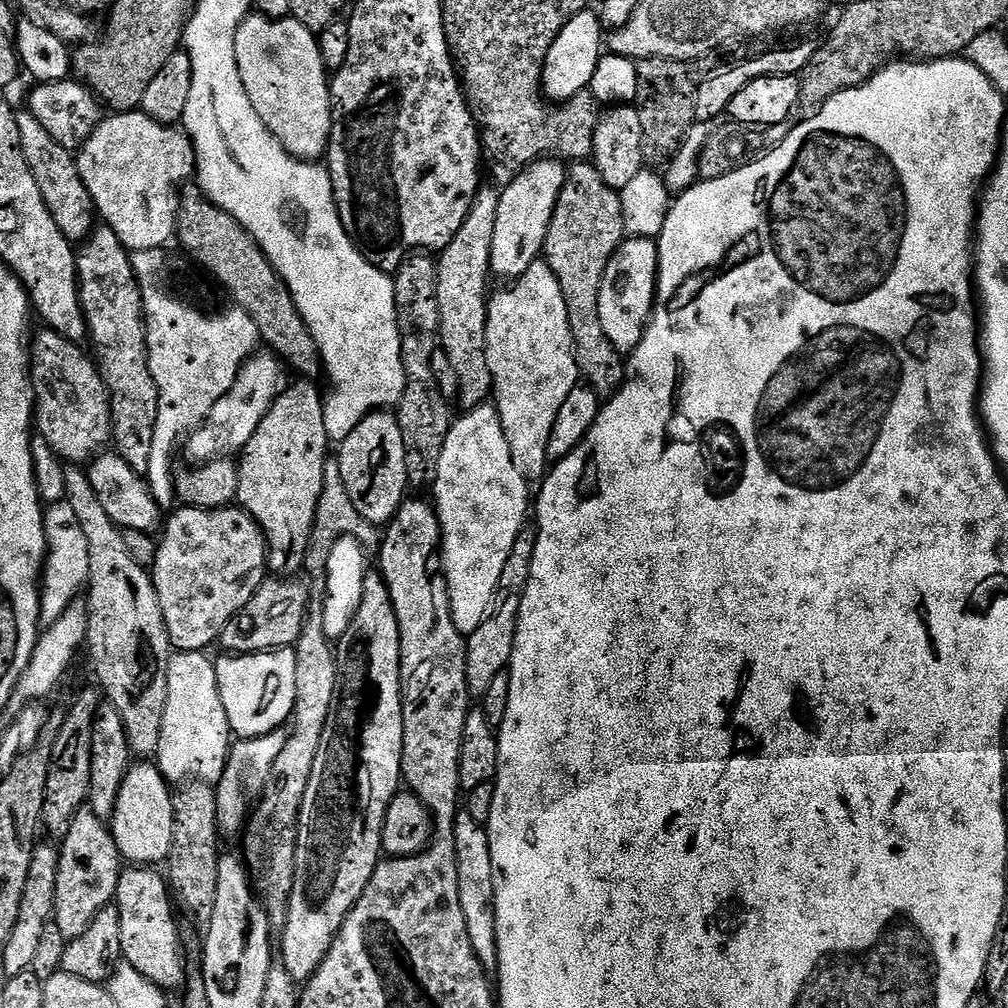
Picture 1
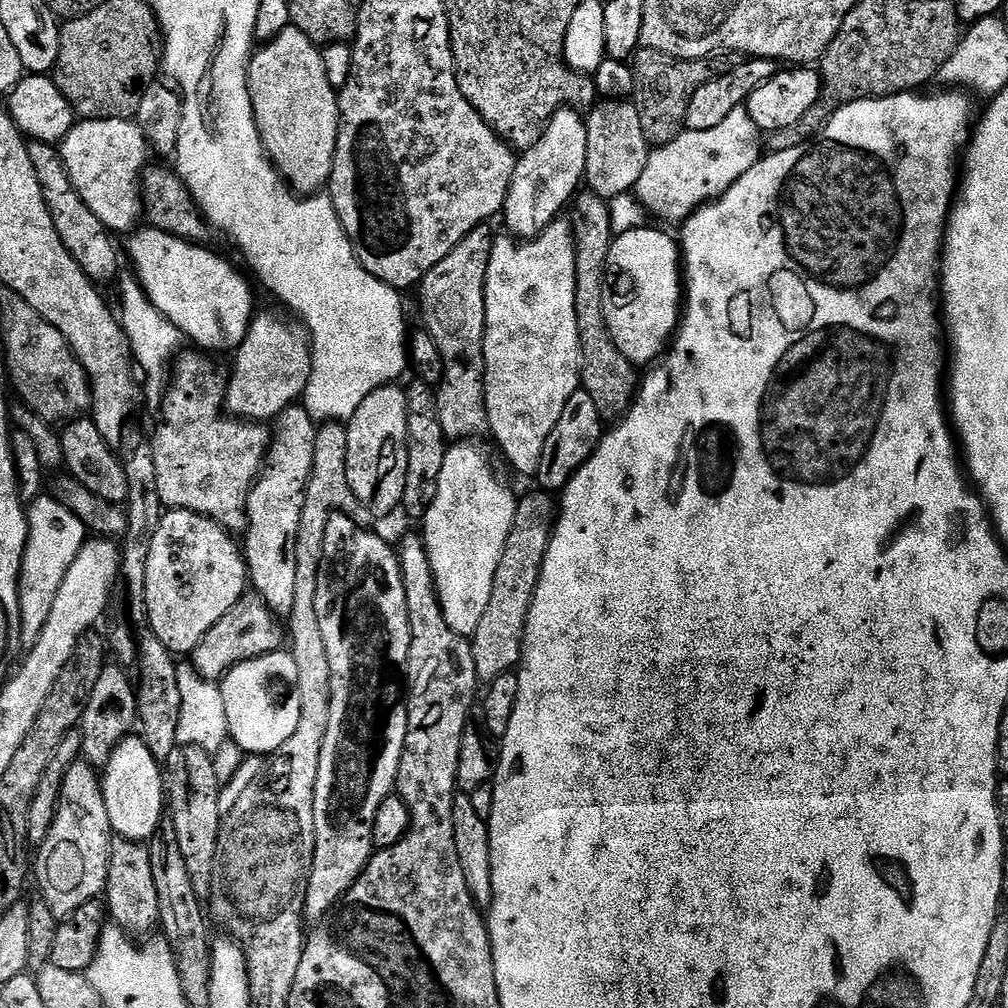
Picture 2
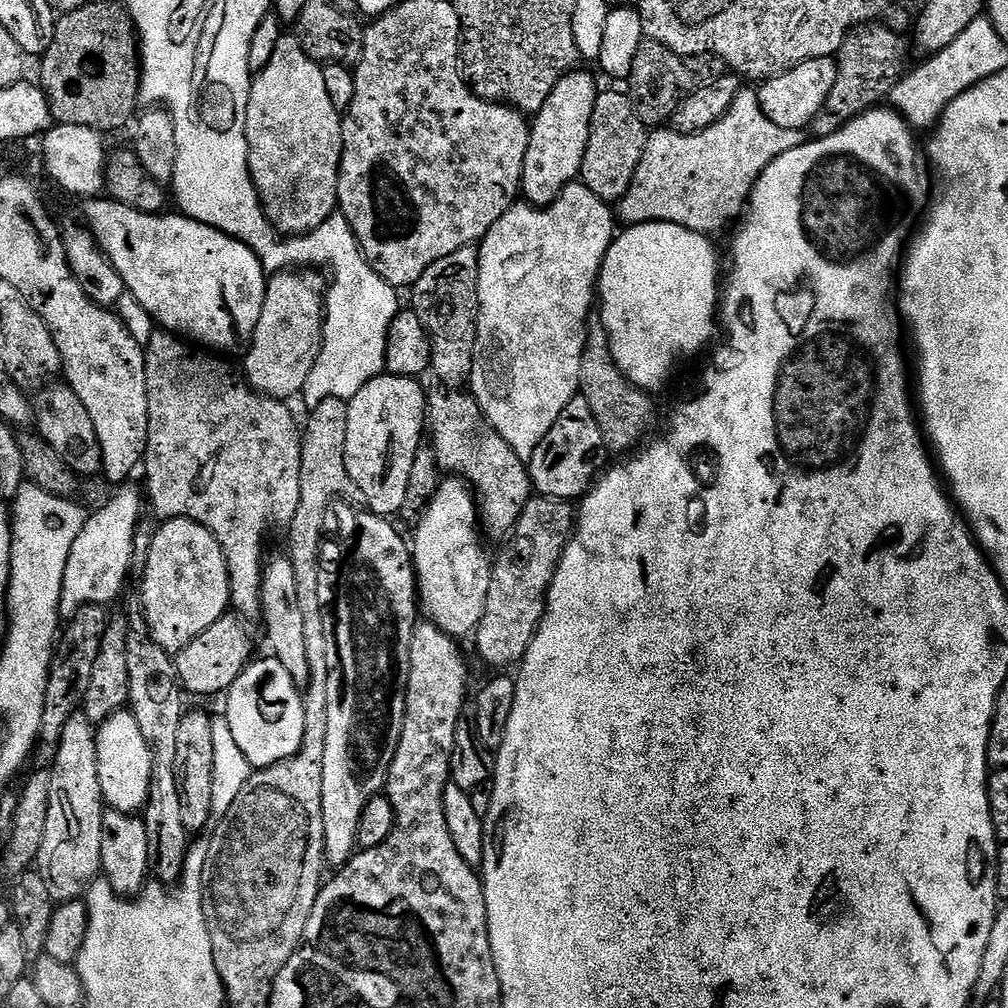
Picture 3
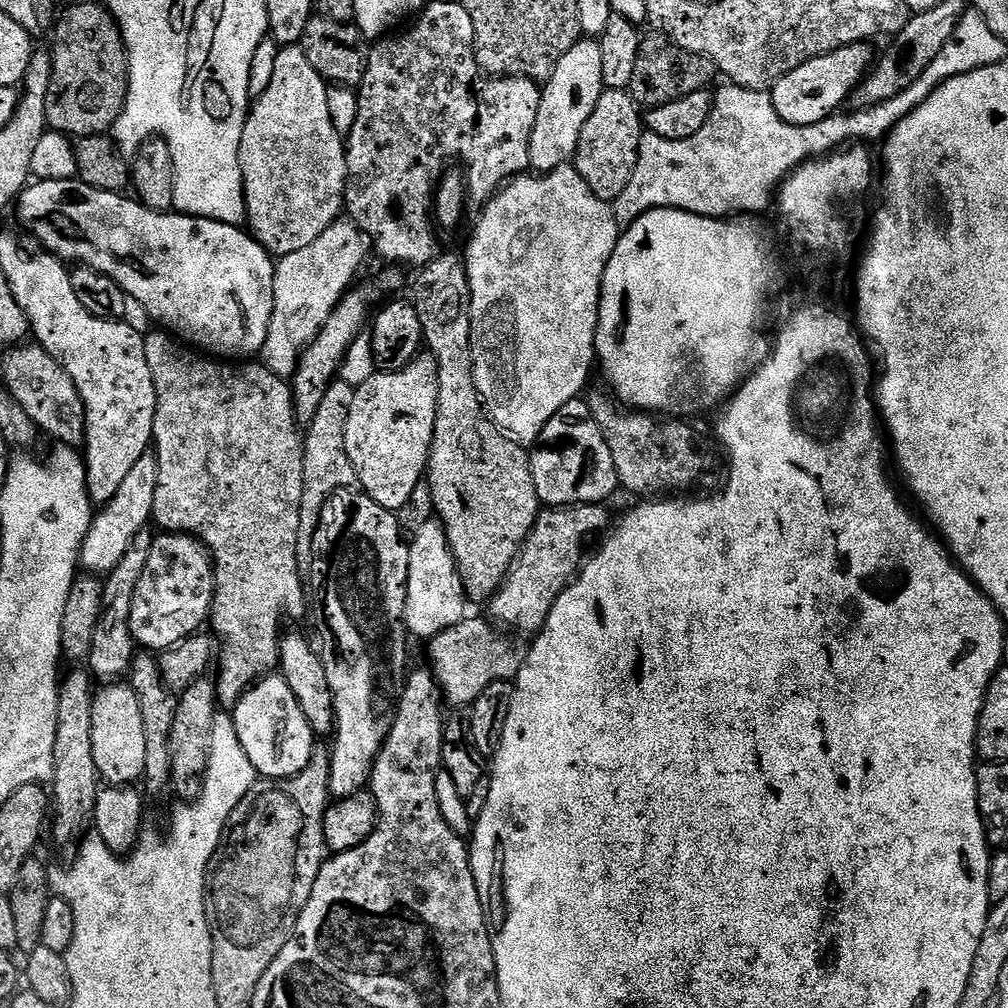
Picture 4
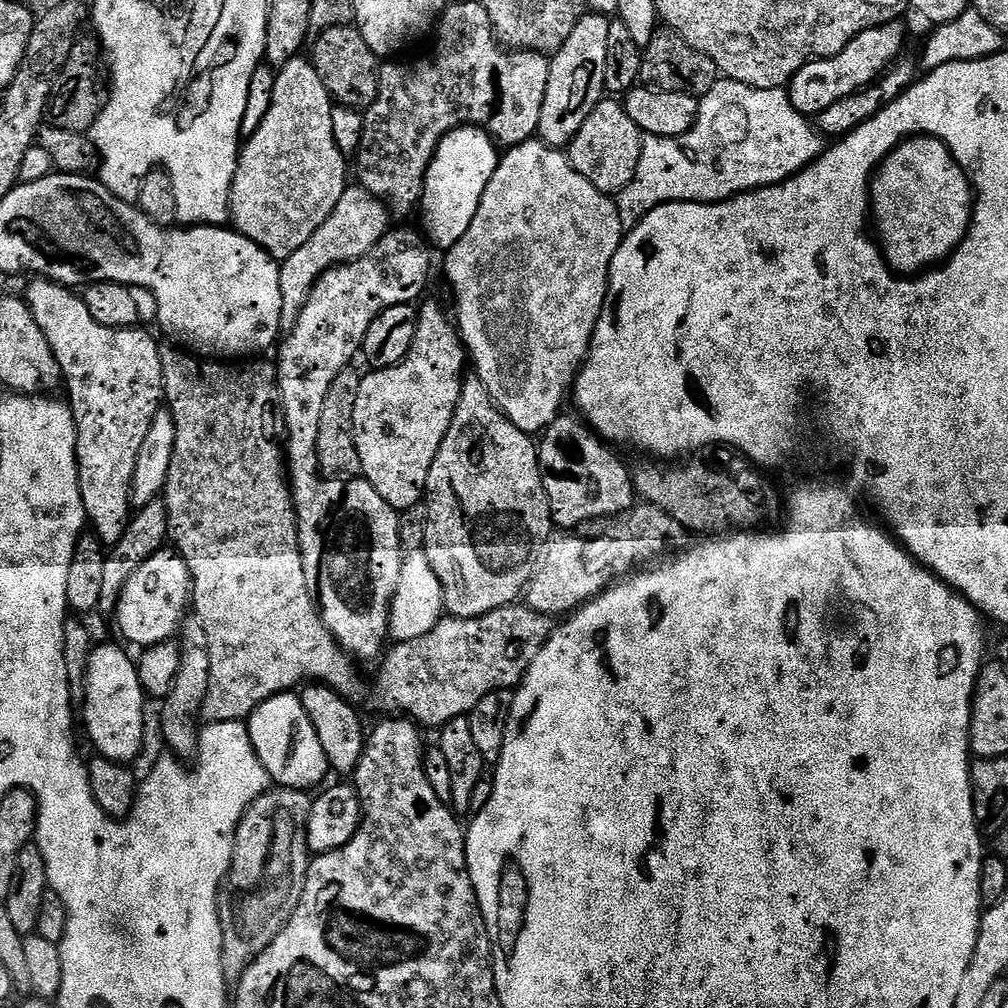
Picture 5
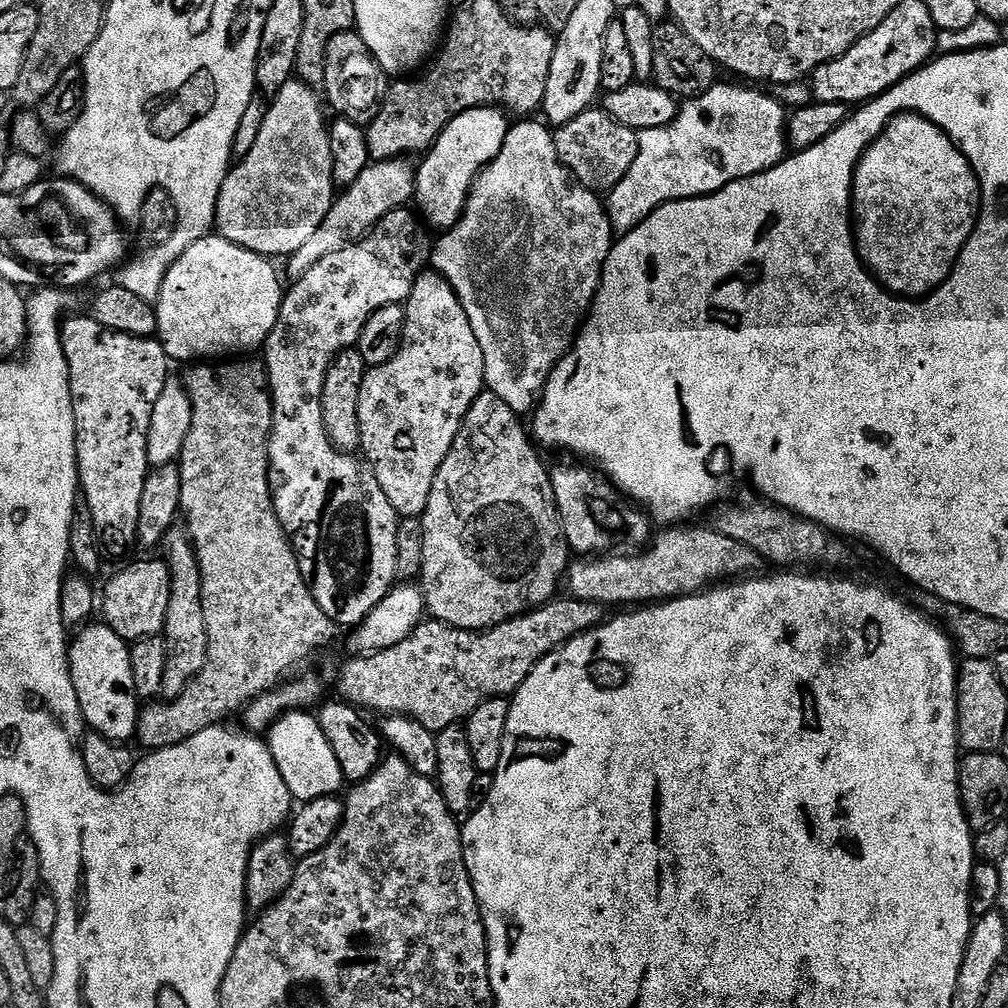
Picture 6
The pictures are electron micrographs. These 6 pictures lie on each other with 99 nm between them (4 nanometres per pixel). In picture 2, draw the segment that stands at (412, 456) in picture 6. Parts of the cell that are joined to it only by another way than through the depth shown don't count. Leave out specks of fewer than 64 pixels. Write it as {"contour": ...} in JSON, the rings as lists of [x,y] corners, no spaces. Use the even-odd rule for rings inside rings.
{"contour":[[[385,384],[384,387],[374,390],[374,394],[370,394],[370,398],[366,398],[366,402],[362,402],[362,406],[358,406],[358,410],[354,410],[352,419],[347,421],[348,437],[346,438],[346,478],[350,482],[350,490],[354,490],[354,494],[358,498],[361,509],[373,512],[376,516],[384,516],[387,512],[392,512],[401,507],[404,491],[406,490],[406,462],[408,461],[408,394],[403,387],[396,384]]]}

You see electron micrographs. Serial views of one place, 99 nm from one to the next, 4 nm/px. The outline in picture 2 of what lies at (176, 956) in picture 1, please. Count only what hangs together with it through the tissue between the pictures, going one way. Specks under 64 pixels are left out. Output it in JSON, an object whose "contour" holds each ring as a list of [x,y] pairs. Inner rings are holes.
{"contour":[[[113,839],[110,850],[110,870],[108,871],[108,886],[106,889],[106,907],[111,923],[123,928],[125,932],[133,937],[147,937],[153,927],[160,922],[160,910],[158,908],[158,890],[154,887],[154,873],[150,867],[150,850],[148,844],[139,840]]]}

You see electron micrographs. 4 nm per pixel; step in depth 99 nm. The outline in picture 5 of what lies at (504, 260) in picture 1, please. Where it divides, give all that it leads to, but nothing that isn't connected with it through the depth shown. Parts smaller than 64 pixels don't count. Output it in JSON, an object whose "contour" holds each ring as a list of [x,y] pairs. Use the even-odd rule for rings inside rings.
{"contour":[[[586,14],[574,26],[570,38],[551,57],[548,69],[550,78],[546,98],[542,102],[539,139],[552,148],[567,149],[568,143],[582,130],[582,122],[590,118],[604,91],[606,74],[606,38],[610,35],[610,20],[604,14]]]}

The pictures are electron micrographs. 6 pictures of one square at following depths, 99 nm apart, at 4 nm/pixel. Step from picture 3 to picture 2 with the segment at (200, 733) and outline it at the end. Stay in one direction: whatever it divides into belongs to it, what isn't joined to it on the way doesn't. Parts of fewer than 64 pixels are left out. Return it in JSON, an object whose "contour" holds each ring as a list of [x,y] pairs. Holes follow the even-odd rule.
{"contour":[[[181,747],[178,752],[178,760],[180,756],[180,773],[176,776],[176,788],[169,787],[166,792],[167,799],[170,801],[170,822],[175,828],[176,841],[178,846],[182,849],[182,858],[186,861],[186,870],[190,870],[190,882],[194,882],[194,890],[200,897],[208,898],[212,895],[212,883],[214,882],[214,858],[218,854],[218,834],[220,833],[220,825],[222,823],[222,808],[220,812],[220,788],[222,788],[222,781],[218,778],[216,773],[216,761],[213,753],[206,749],[195,747]]]}

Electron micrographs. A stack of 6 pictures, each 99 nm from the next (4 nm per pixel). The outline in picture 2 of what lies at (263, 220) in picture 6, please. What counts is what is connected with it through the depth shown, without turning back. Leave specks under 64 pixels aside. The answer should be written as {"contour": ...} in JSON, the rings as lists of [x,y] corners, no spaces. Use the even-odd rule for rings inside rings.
{"contour":[[[291,26],[286,30],[282,30],[282,34],[278,34],[278,38],[267,41],[261,48],[264,49],[262,49],[260,53],[257,51],[255,55],[247,61],[246,75],[248,77],[248,87],[246,90],[252,99],[254,118],[256,119],[258,134],[260,135],[260,141],[264,147],[264,152],[276,167],[276,171],[280,173],[281,177],[283,177],[297,193],[319,193],[321,189],[327,185],[330,174],[332,173],[332,167],[334,166],[334,150],[336,149],[338,130],[340,129],[340,101],[338,99],[338,92],[337,89],[330,86],[330,78],[326,78],[326,66],[322,66],[322,51],[317,45],[310,42],[310,38],[306,38],[306,34],[302,34],[302,30],[298,30]]]}

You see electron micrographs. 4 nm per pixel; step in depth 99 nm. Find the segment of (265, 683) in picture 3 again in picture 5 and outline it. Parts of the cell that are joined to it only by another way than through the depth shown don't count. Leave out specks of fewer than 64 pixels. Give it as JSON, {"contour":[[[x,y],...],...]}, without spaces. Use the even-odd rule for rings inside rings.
{"contour":[[[283,692],[281,696],[262,702],[262,706],[252,711],[246,723],[250,742],[262,766],[266,766],[269,781],[275,782],[281,788],[301,790],[312,790],[315,784],[325,783],[324,775],[329,775],[330,772],[328,760],[299,695]]]}

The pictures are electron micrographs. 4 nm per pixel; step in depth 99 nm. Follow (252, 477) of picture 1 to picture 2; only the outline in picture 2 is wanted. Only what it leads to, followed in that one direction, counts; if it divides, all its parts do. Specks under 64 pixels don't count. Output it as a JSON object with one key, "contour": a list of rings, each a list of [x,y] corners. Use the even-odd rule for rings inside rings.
{"contour":[[[291,406],[279,415],[274,426],[277,429],[275,428],[276,433],[273,435],[266,463],[248,495],[248,527],[242,536],[242,551],[248,566],[251,587],[268,603],[272,613],[286,618],[294,610],[294,577],[298,574],[294,571],[294,566],[298,563],[294,558],[294,550],[300,541],[304,491],[312,476],[318,424],[310,418],[304,407]]]}

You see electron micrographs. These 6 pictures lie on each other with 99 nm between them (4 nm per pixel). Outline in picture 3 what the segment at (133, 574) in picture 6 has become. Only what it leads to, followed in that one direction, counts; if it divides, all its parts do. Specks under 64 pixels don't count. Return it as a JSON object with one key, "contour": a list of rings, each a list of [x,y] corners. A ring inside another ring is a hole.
{"contour":[[[186,518],[163,521],[153,531],[150,554],[142,570],[142,576],[144,581],[140,584],[138,599],[150,634],[154,642],[162,646],[162,650],[173,654],[186,650],[186,646],[190,646],[190,642],[194,642],[198,634],[210,630],[210,626],[214,626],[214,622],[218,622],[229,611],[232,591],[226,554],[215,534],[198,522]]]}

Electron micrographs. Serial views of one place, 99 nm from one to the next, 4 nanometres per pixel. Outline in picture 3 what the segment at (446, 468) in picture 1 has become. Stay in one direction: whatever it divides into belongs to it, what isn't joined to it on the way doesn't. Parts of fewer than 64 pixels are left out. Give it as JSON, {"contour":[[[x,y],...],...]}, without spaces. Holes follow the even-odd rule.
{"contour":[[[459,478],[441,479],[439,492],[420,517],[414,532],[416,537],[411,537],[410,551],[416,569],[418,600],[423,611],[424,608],[428,611],[427,619],[438,625],[447,636],[471,637],[482,618],[482,610],[486,610],[486,594],[490,594],[493,561],[490,556],[488,560],[488,552],[480,541],[482,532],[478,527],[478,501],[470,491],[468,481]]]}

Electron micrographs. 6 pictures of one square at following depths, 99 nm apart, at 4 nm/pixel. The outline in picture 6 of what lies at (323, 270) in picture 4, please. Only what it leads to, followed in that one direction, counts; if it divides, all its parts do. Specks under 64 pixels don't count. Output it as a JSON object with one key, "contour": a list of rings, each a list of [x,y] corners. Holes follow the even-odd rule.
{"contour":[[[407,159],[382,160],[369,163],[362,174],[347,188],[343,189],[332,201],[330,214],[322,218],[322,226],[314,230],[314,235],[305,242],[301,248],[287,257],[289,277],[295,278],[306,274],[314,262],[326,258],[326,254],[334,254],[334,250],[342,250],[345,244],[355,244],[357,240],[364,239],[380,221],[394,210],[405,207],[415,194],[416,171]]]}

